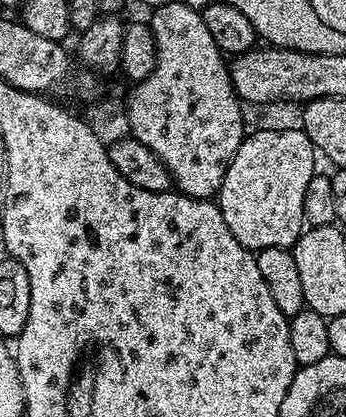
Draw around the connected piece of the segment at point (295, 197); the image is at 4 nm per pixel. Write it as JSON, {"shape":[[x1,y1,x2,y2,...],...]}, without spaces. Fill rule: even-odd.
{"shape":[[303,128,249,132,228,164,218,194,222,219,226,219,230,235,253,251,266,247,291,249,306,228,302,199,306,183,317,176,316,161,318,154]]}

